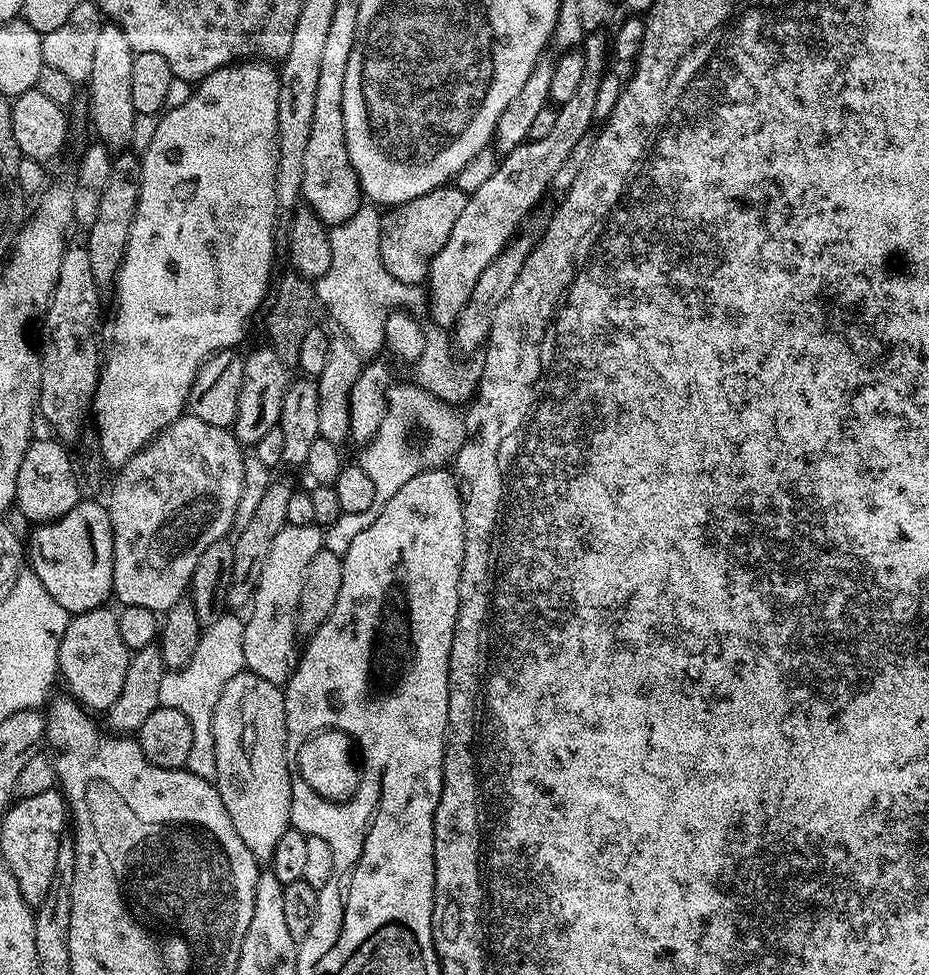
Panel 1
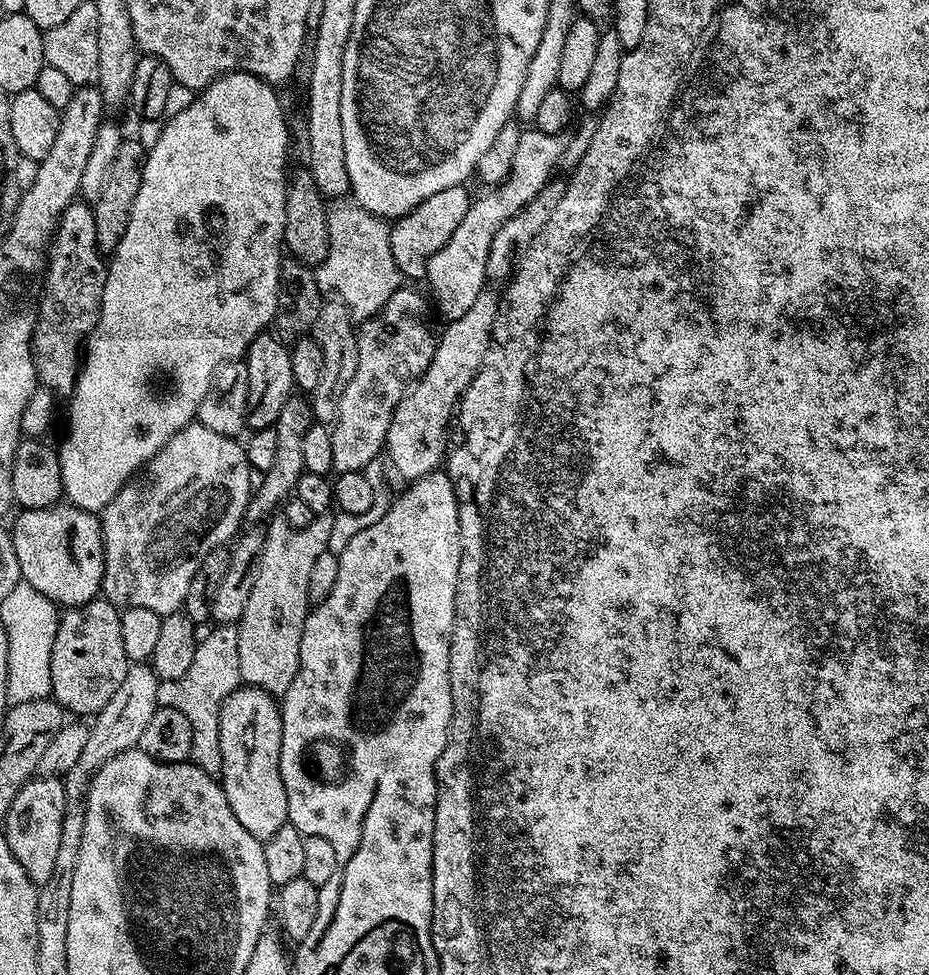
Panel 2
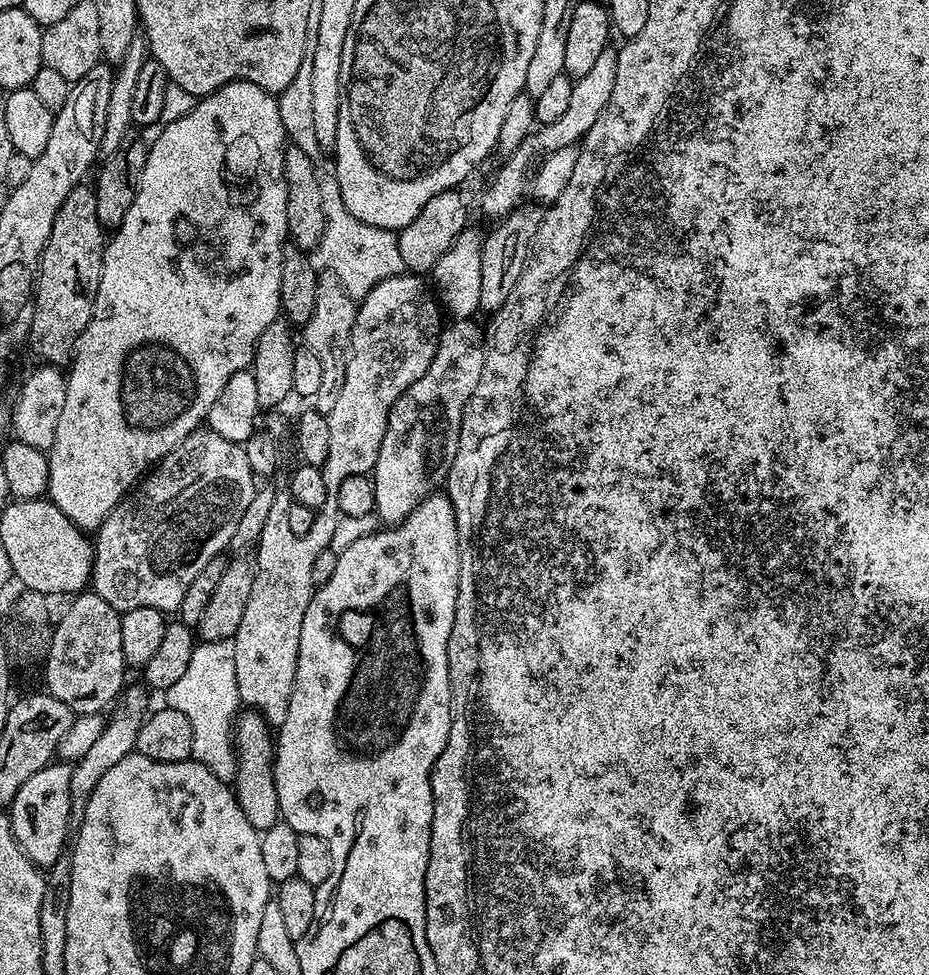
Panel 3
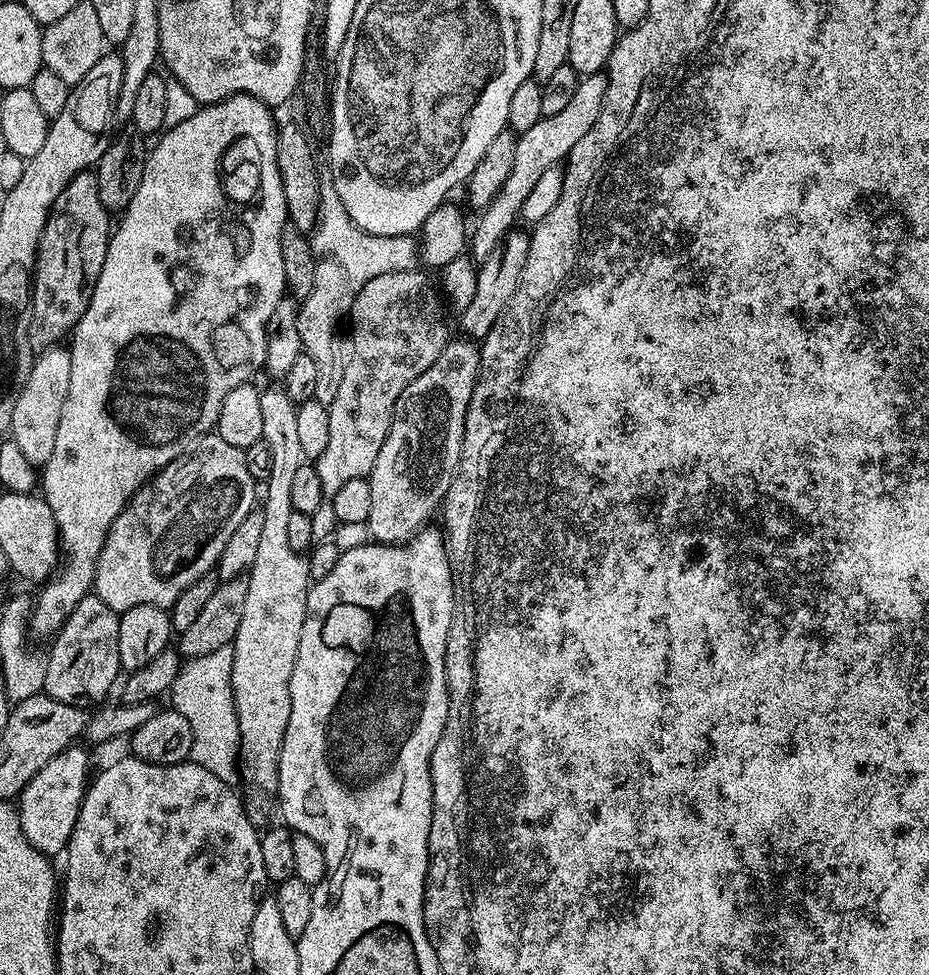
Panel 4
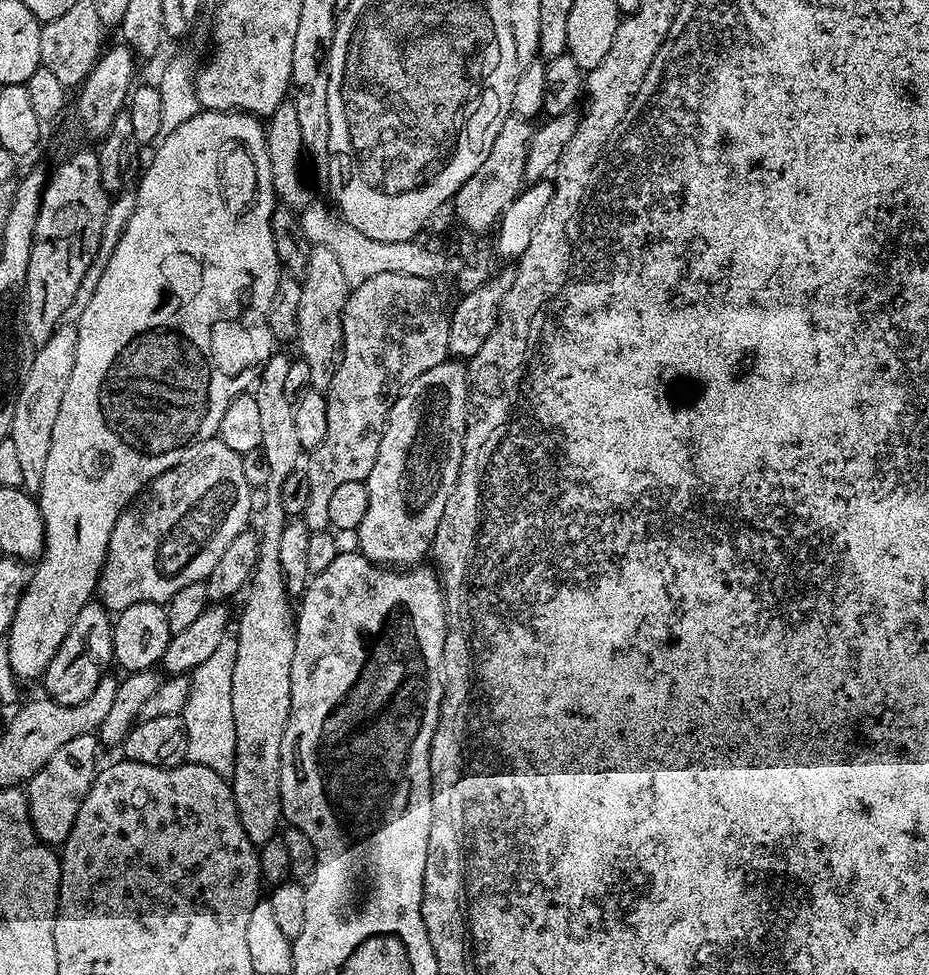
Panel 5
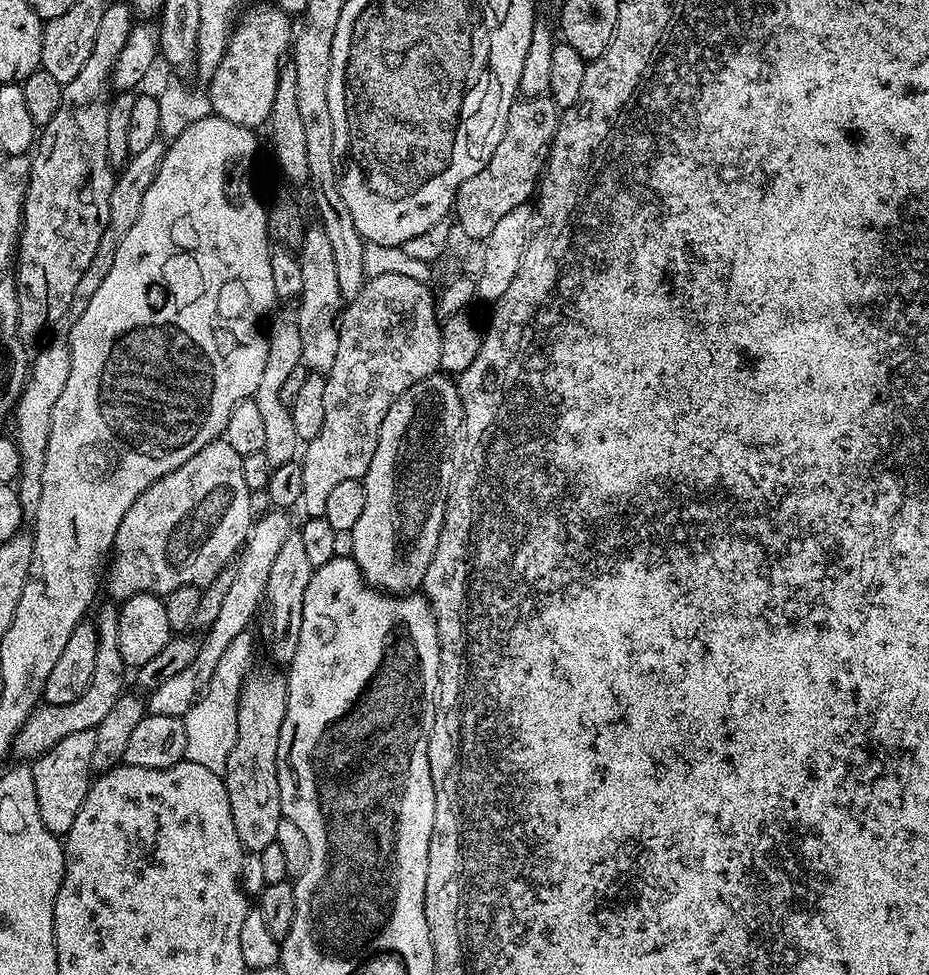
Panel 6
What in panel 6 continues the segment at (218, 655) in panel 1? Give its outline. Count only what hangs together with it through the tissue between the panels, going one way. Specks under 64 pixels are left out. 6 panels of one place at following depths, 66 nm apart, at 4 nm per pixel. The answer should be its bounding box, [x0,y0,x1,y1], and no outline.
[183,631,252,774]

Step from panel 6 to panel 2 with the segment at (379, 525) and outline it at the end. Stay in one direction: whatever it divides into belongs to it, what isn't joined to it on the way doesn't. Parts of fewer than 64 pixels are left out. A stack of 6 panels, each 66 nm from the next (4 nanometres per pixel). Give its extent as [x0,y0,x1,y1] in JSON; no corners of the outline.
[386,286,502,482]

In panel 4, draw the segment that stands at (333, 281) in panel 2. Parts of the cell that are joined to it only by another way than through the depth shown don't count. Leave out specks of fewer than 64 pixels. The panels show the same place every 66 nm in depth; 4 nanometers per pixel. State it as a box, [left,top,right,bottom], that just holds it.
[310,166,418,282]

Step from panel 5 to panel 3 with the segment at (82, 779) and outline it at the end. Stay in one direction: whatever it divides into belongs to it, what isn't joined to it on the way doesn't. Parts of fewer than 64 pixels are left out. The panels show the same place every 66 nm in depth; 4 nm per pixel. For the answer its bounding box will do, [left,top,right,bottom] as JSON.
[10,763,72,870]

